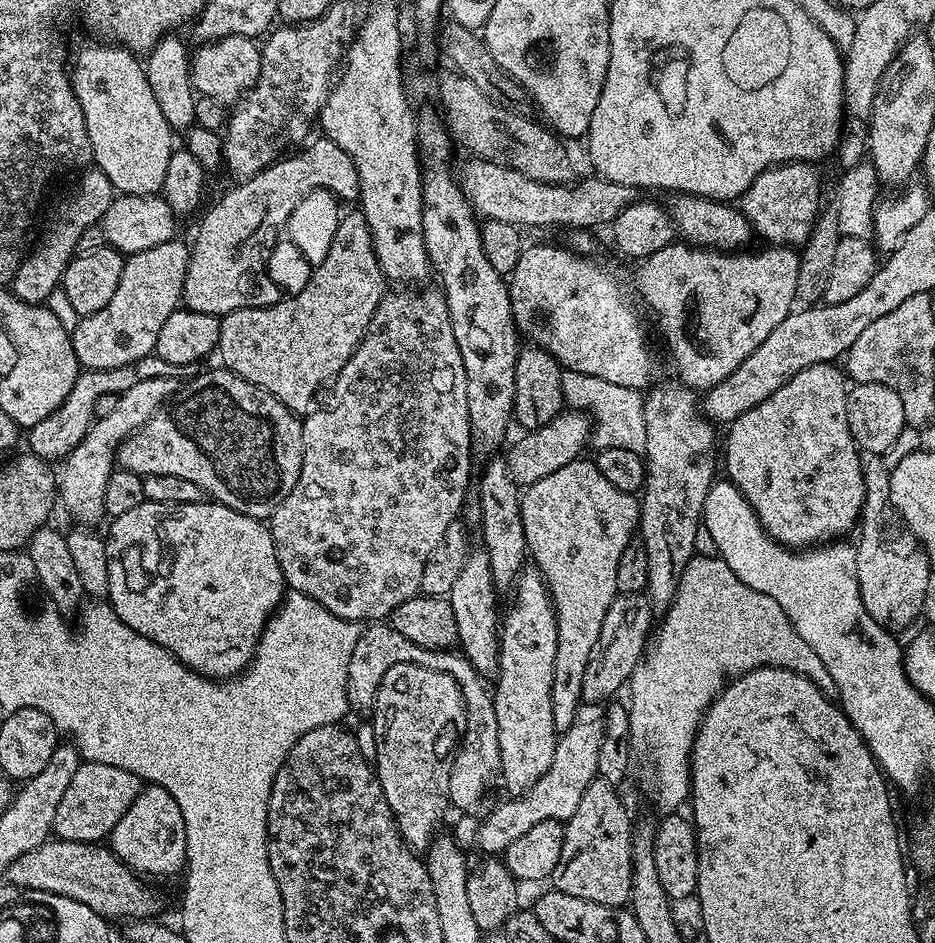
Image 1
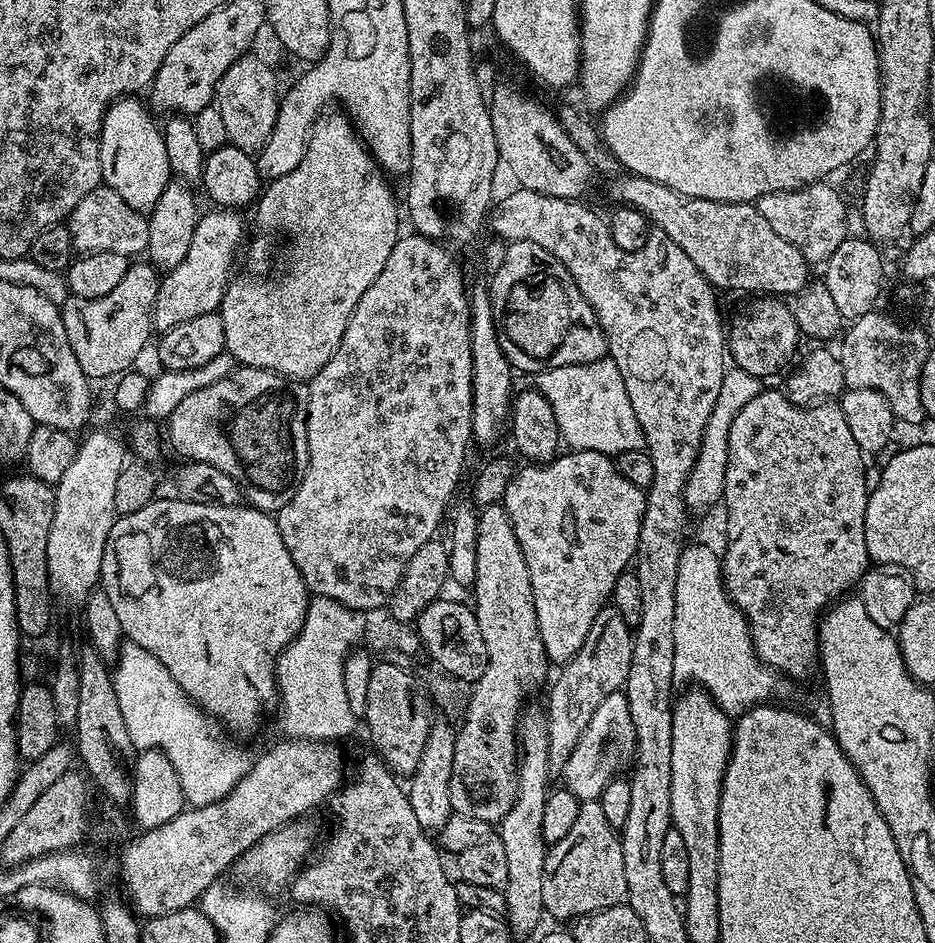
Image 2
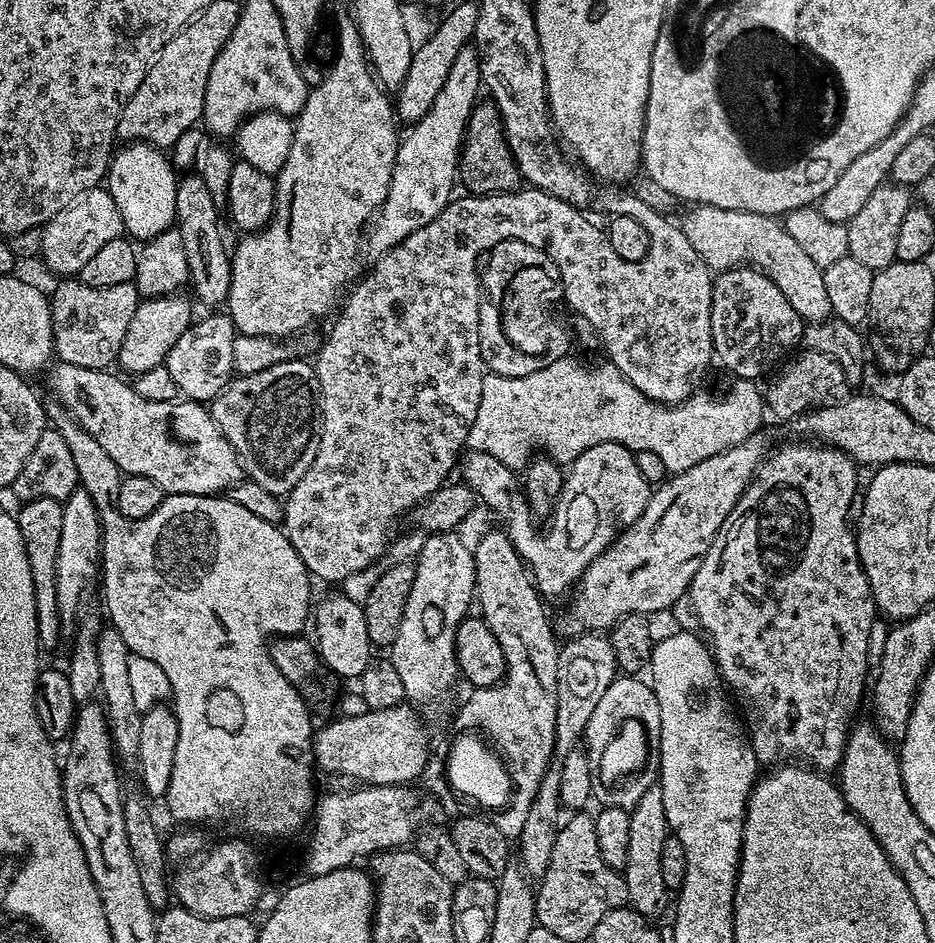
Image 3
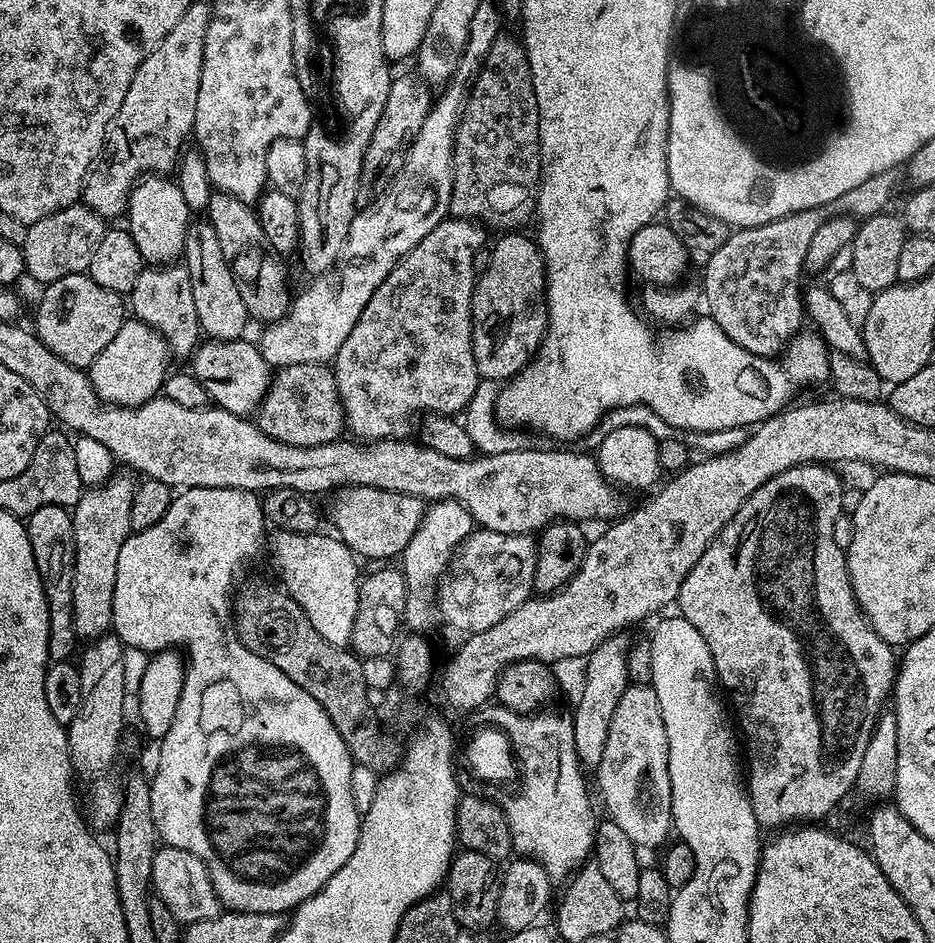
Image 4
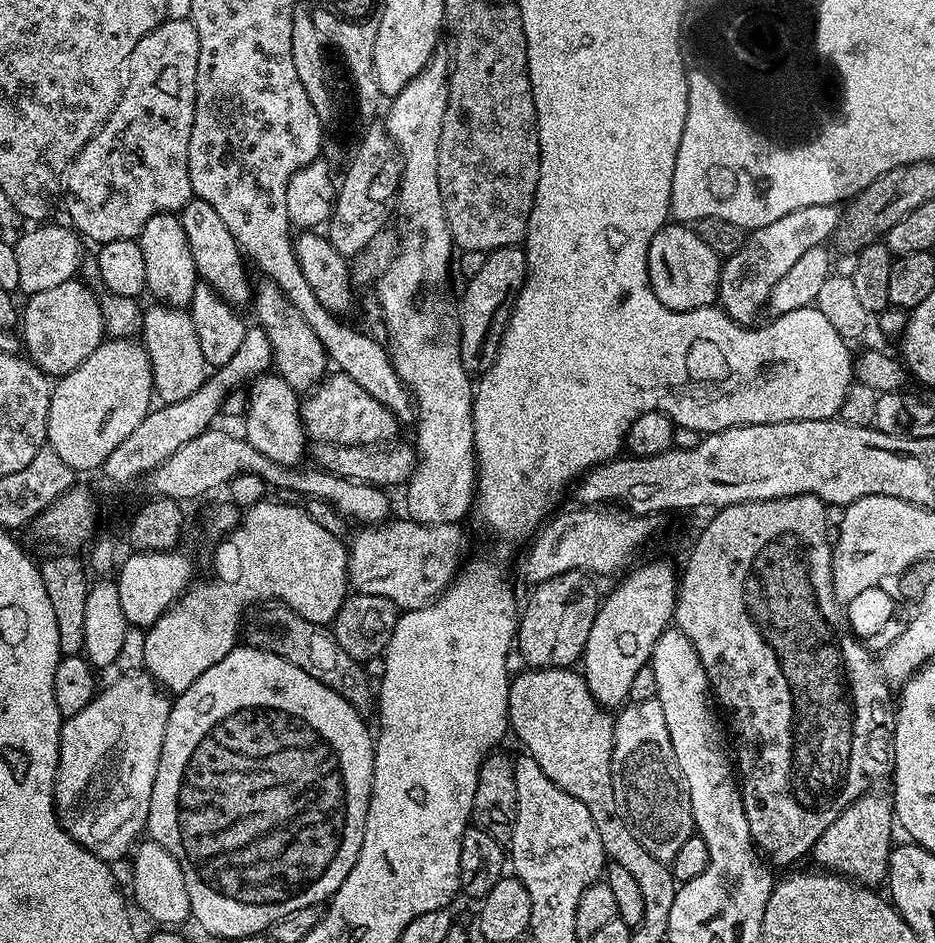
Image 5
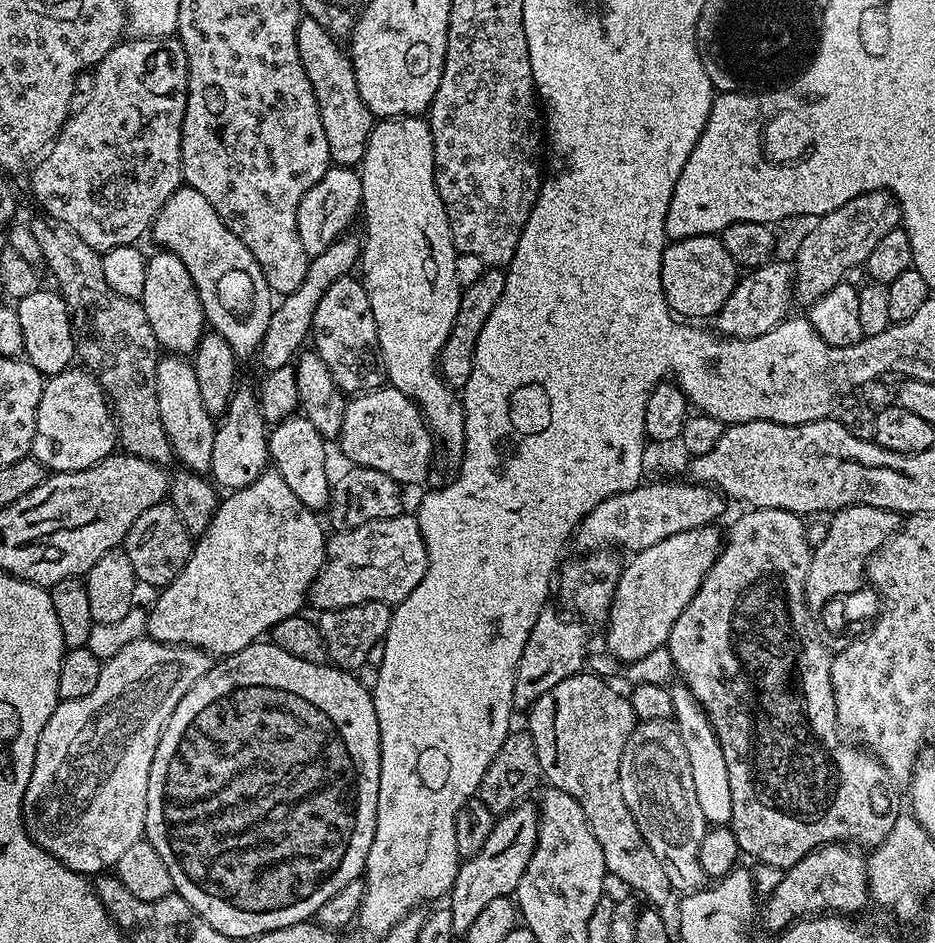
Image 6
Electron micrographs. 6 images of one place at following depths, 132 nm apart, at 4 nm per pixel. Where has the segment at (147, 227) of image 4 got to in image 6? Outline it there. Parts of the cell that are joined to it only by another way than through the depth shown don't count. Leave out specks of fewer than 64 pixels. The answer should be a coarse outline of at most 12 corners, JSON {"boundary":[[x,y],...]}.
{"boundary":[[176,252],[148,256],[142,303],[168,354],[206,331],[190,270]]}

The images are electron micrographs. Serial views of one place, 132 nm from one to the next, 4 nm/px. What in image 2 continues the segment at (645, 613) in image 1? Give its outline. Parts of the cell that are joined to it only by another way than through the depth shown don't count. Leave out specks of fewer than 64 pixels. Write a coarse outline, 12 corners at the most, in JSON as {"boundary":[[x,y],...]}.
{"boundary":[[604,607],[557,671],[546,715],[563,773],[594,710],[623,689],[633,629]]}

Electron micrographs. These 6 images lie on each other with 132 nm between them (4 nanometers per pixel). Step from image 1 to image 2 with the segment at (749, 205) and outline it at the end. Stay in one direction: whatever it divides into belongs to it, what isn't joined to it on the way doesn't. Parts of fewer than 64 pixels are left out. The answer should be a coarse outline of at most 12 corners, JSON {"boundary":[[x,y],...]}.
{"boundary":[[828,182],[771,192],[755,206],[779,236],[823,265],[849,237]]}

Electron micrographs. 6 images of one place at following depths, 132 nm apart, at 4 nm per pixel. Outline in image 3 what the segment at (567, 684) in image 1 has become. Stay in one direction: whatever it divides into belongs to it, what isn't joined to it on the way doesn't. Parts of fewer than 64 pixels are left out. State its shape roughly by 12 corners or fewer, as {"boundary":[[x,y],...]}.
{"boundary":[[618,442],[567,469],[556,528],[521,477],[469,451],[458,472],[504,522],[544,598],[571,593],[654,491]]}

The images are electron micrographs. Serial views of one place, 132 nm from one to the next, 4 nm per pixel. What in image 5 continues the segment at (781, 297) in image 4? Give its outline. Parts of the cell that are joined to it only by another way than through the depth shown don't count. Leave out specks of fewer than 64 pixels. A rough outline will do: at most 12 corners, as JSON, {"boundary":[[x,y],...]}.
{"boundary":[[840,204],[753,227],[720,265],[719,307],[755,325],[806,250],[835,237]]}

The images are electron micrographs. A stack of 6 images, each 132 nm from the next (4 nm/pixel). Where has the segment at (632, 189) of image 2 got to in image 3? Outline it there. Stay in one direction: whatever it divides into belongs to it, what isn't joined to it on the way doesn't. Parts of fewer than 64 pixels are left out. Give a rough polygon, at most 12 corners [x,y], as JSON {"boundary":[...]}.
{"boundary":[[707,203],[682,219],[719,274],[758,268],[801,320],[832,316],[824,269],[777,217]]}

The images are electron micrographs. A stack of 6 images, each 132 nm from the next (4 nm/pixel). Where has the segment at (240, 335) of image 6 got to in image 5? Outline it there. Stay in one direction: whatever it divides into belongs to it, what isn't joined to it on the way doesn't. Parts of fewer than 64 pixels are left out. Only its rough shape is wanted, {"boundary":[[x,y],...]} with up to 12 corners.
{"boundary":[[210,202],[178,215],[197,277],[227,304],[247,305],[245,253]]}

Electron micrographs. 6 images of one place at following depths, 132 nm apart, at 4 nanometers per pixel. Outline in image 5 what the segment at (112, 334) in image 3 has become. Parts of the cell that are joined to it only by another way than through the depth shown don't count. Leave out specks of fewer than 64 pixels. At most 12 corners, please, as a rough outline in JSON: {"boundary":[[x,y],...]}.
{"boundary":[[83,279],[38,290],[18,320],[27,359],[59,378],[106,333]]}

